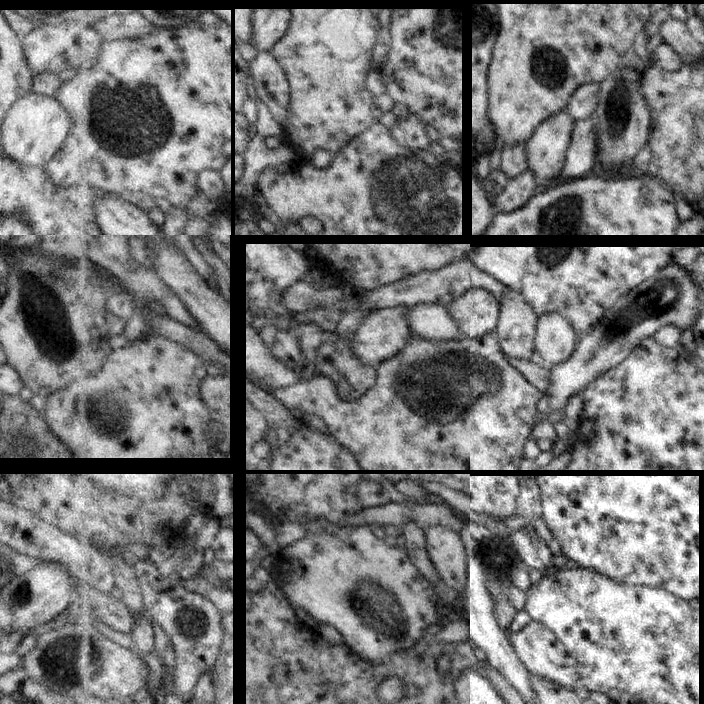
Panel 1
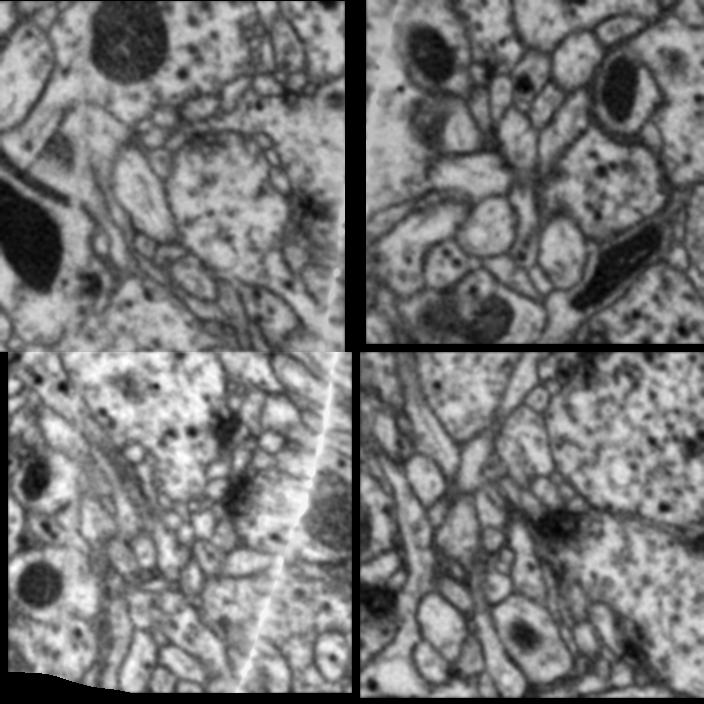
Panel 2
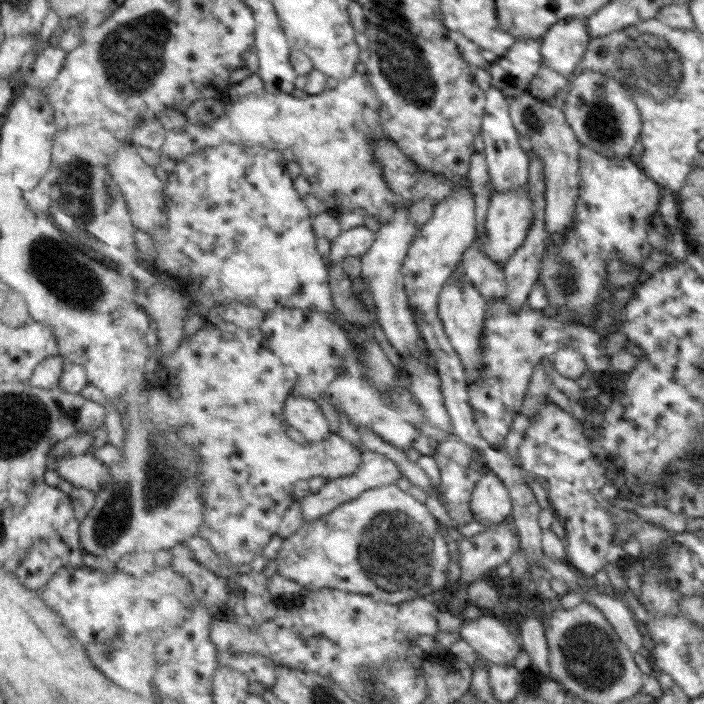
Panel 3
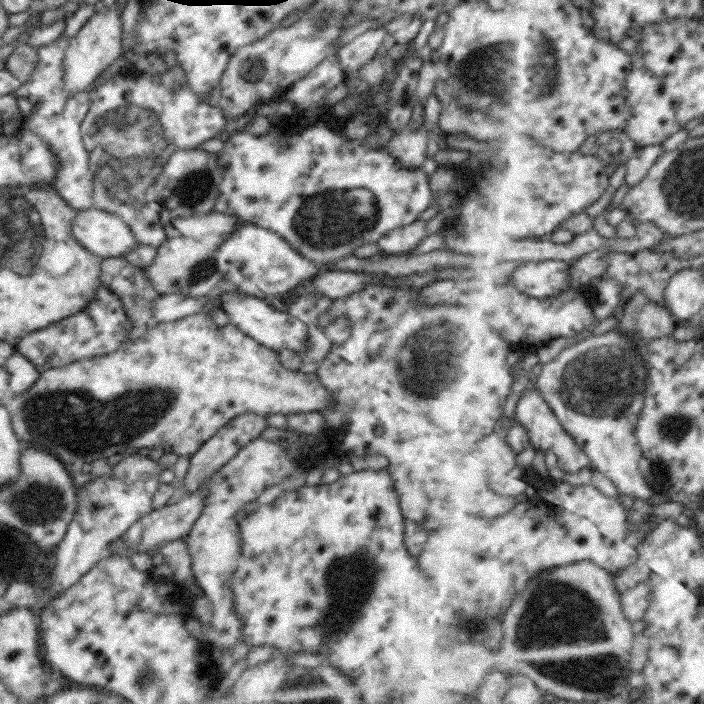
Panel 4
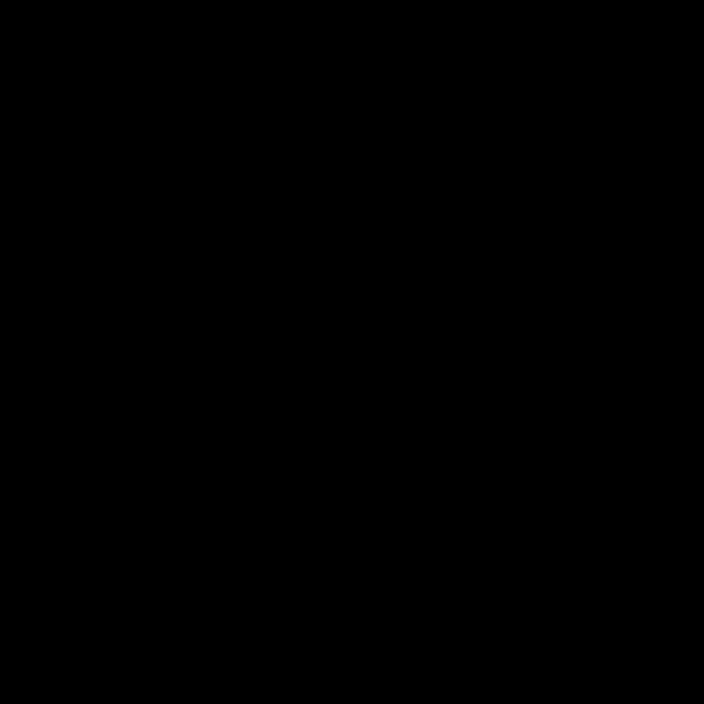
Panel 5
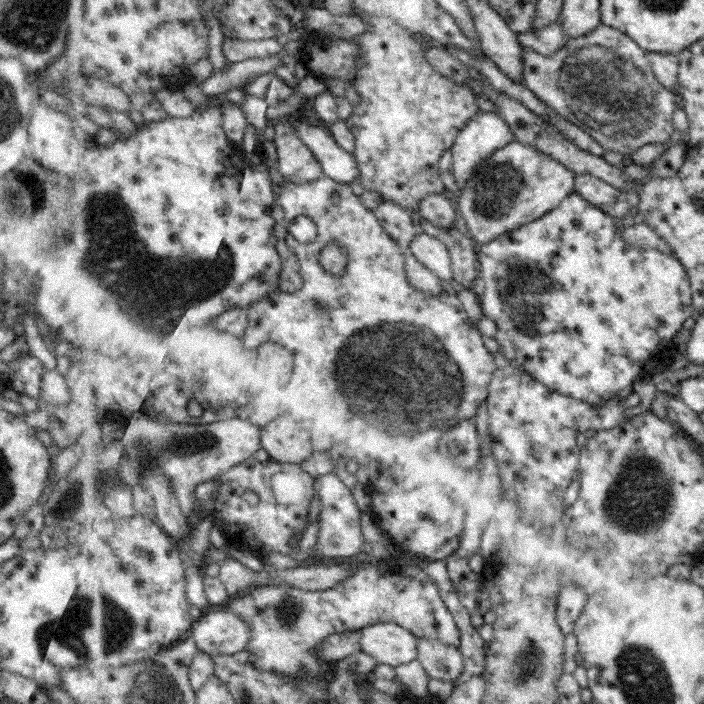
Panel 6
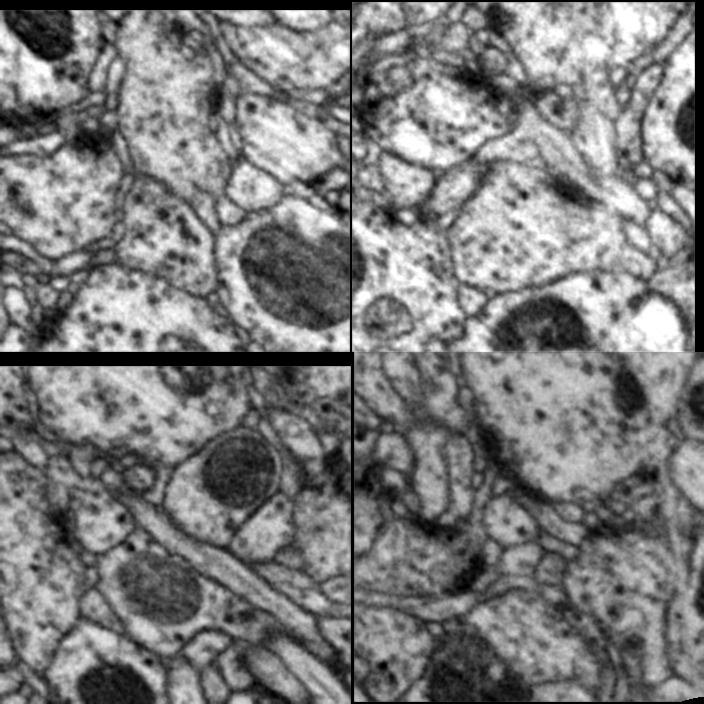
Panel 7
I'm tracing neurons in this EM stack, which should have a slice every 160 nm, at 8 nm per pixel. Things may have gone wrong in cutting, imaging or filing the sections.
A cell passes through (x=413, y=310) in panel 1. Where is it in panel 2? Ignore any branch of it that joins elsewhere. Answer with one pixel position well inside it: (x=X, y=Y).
(x=447, y=265)

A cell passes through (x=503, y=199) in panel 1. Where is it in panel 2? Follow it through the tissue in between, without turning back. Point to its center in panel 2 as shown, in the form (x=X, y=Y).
(x=544, y=109)

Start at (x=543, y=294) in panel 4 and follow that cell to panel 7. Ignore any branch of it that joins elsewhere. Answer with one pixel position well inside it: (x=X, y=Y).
(x=251, y=189)

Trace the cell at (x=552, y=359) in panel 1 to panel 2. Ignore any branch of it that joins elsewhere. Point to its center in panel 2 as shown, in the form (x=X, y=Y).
(x=565, y=251)

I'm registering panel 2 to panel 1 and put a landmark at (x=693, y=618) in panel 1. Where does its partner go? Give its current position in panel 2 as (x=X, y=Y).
(x=684, y=566)

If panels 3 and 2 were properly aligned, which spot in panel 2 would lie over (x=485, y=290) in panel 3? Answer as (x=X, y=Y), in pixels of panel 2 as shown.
(x=477, y=271)

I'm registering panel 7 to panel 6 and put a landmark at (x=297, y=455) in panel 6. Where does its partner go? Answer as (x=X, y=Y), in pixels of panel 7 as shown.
(x=400, y=170)

